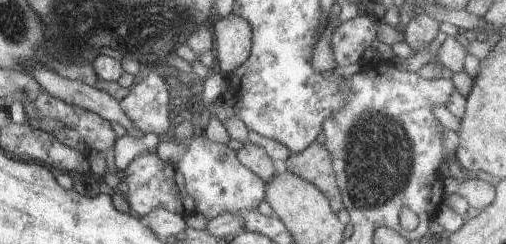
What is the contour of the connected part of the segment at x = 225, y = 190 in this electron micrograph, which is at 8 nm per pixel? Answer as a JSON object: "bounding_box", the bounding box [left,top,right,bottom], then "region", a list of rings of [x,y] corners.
{"bounding_box":[174,130,266,221],"region":[[[199,130],[194,136],[191,136],[191,139],[184,142],[184,145],[187,147],[185,154],[183,154],[184,158],[179,164],[174,165],[180,167],[180,174],[185,179],[186,187],[190,192],[189,201],[194,203],[193,212],[201,213],[209,221],[222,213],[235,213],[239,210],[257,210],[259,204],[265,200],[266,183],[251,170],[243,166],[237,158],[236,152],[228,148],[227,144],[211,142]]]}

